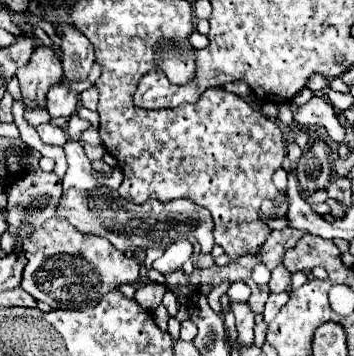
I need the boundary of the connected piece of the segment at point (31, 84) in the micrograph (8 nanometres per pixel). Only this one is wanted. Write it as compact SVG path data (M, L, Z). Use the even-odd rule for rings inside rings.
M38 45L26 67L16 71L26 107L46 107L46 93L62 81L62 63L52 47Z

